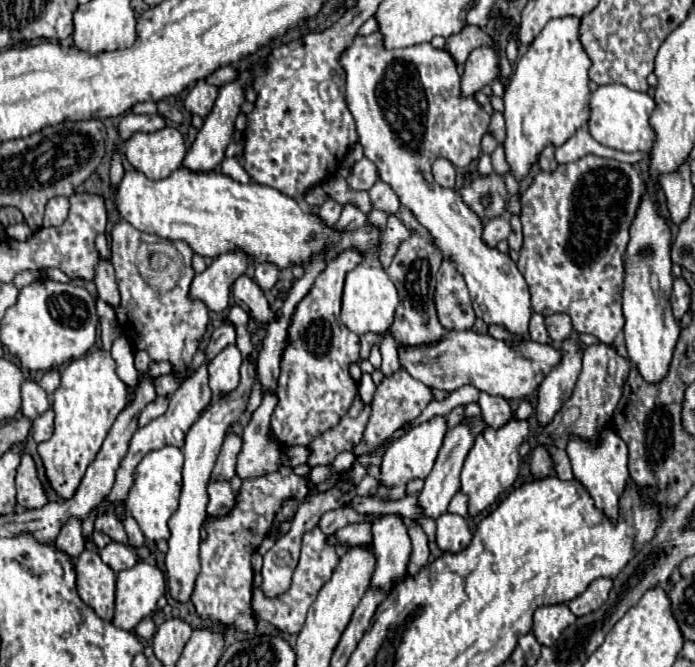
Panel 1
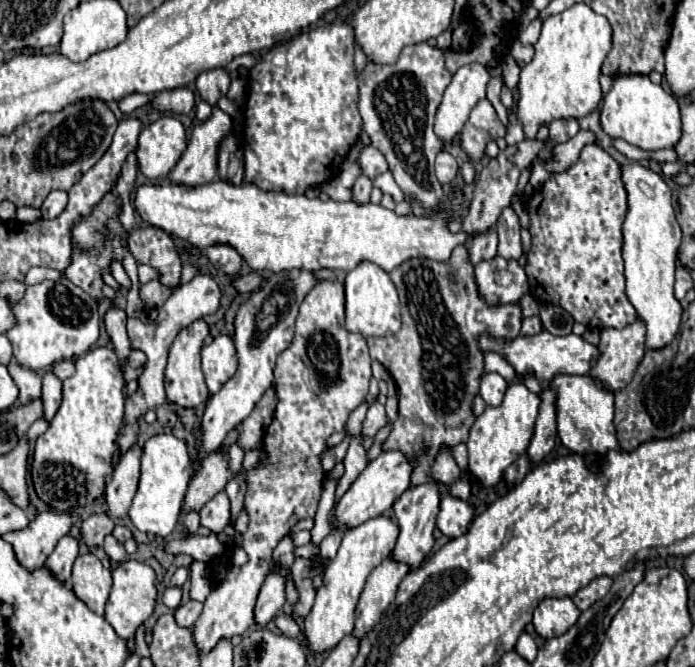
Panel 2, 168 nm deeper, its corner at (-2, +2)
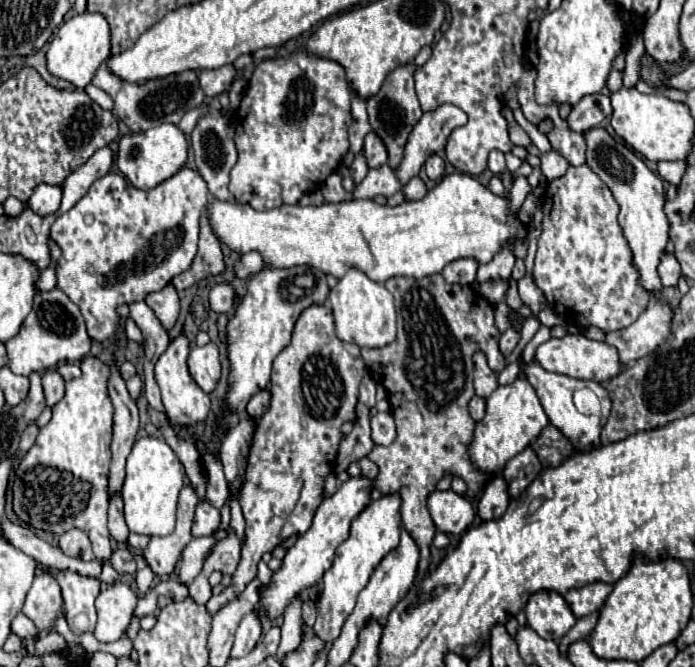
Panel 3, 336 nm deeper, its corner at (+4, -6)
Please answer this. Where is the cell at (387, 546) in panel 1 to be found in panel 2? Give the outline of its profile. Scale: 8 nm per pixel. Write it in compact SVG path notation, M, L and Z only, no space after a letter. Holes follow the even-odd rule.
M385 558L385 562L371 572L355 612L355 638L361 640L379 622L385 608L395 600L397 586L407 572L407 564L399 564L391 558Z

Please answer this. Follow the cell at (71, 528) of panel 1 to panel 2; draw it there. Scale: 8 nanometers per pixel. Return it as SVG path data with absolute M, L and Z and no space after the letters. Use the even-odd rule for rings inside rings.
M63 536L59 540L59 544L55 546L53 554L47 558L45 566L51 570L51 574L55 578L59 578L61 582L69 582L71 566L75 562L77 554L79 554L79 542L71 536Z

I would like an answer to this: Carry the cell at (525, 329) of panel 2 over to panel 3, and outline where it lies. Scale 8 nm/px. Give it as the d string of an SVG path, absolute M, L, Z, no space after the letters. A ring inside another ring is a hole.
M509 328L507 332L503 332L503 336L499 340L499 348L501 348L503 356L509 356L515 350L515 346L519 344L519 340L521 340L521 332L517 328Z

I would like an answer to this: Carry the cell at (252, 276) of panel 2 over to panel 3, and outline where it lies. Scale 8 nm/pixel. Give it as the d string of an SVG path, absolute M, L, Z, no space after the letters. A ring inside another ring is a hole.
M215 284L209 294L209 304L213 312L231 314L235 308L235 288L231 284Z

